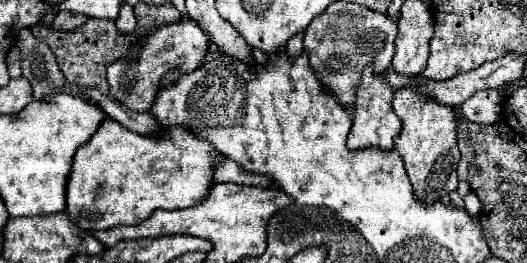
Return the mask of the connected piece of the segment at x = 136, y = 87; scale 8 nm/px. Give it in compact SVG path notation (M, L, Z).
M184 16L182 22L178 24L156 28L150 34L142 36L122 60L116 60L114 64L108 66L106 76L108 76L110 96L132 112L148 112L150 106L154 104L160 76L176 66L182 68L182 72L196 70L206 56L206 48L208 48L208 36L188 16Z

